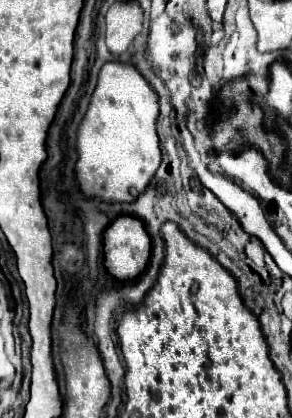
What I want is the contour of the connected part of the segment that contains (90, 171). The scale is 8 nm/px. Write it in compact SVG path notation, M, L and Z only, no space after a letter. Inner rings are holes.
M107 62L103 64L101 72L99 72L99 82L97 82L97 88L93 92L93 98L91 98L91 104L89 104L89 110L79 126L79 132L77 132L77 152L79 152L79 160L77 160L77 166L75 166L75 172L77 172L77 180L79 180L79 186L83 190L83 194L87 198L101 198L105 202L133 202L133 198L137 198L137 194L141 194L145 190L145 186L151 182L155 170L159 168L161 164L161 150L159 150L159 138L157 138L157 130L155 130L155 124L157 124L157 118L159 118L159 96L157 92L153 90L153 86L145 80L145 76L135 68L135 64L131 62Z

